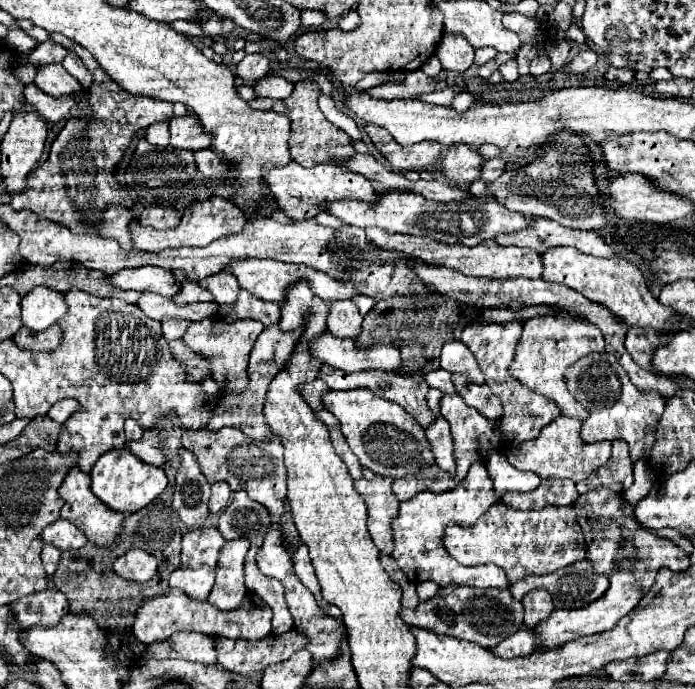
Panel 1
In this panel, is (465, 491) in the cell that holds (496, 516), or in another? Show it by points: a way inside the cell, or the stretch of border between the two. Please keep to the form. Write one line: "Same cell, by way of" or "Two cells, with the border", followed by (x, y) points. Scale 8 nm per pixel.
Two cells, with the border (497, 501), (488, 508), (485, 514), (478, 518), (478, 521), (473, 526), (460, 526), (457, 524), (446, 526), (444, 544)

